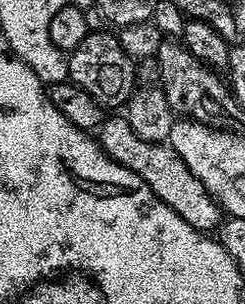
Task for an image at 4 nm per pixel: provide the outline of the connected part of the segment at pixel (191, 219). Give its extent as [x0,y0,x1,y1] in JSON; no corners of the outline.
[95,113,223,233]

